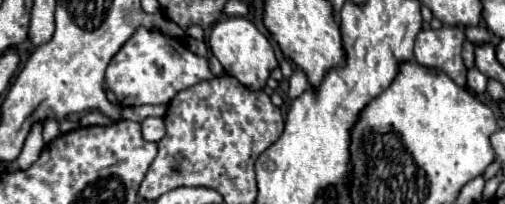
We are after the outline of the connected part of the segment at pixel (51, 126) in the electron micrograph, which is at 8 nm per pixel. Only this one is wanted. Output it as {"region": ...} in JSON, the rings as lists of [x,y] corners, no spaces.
{"region":[[[48,119],[46,125],[44,125],[44,143],[52,143],[56,137],[60,135],[60,129],[58,129],[58,123],[54,119]]]}

